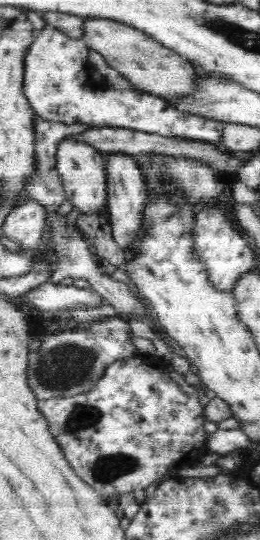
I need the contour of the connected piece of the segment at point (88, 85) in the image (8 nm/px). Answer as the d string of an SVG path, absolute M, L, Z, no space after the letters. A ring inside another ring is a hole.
M46 24L37 33L32 45L25 53L25 78L23 79L26 99L33 108L33 111L46 121L56 121L56 123L85 123L86 125L100 125L100 127L126 127L131 130L145 131L146 133L156 133L166 137L188 138L206 142L214 142L219 145L222 141L222 131L225 123L208 120L207 118L190 115L180 111L178 108L170 106L165 99L155 94L142 92L138 95L135 90L98 89L94 79L100 75L90 77L90 63L88 63L87 44L77 42L68 34L60 31L53 25Z

